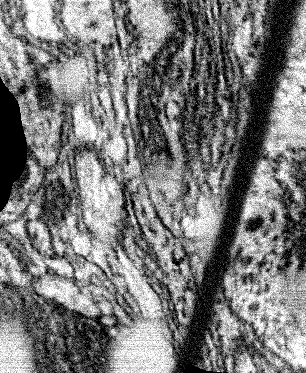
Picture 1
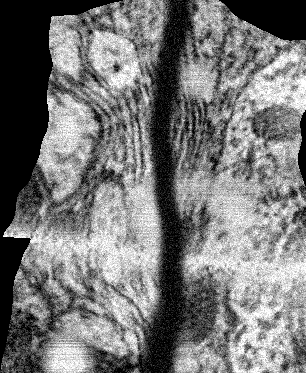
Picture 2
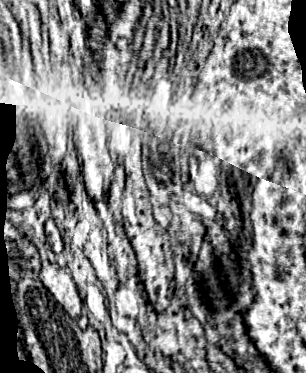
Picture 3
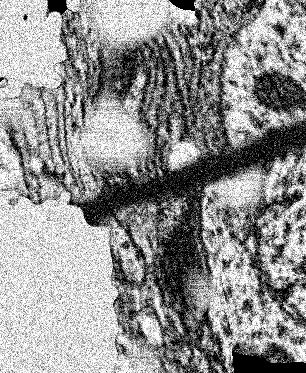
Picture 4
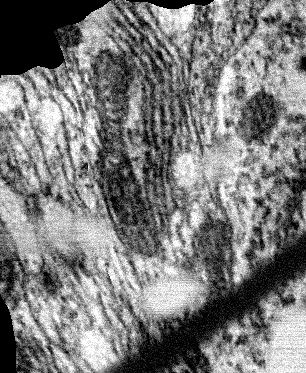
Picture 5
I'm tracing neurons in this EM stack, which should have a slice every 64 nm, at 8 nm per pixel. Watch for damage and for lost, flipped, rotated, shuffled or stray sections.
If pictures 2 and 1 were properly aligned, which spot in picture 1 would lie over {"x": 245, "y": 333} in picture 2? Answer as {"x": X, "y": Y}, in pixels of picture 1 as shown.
{"x": 232, "y": 276}

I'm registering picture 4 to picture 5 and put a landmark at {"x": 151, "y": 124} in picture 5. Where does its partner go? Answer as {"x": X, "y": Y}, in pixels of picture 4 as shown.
{"x": 140, "y": 114}

